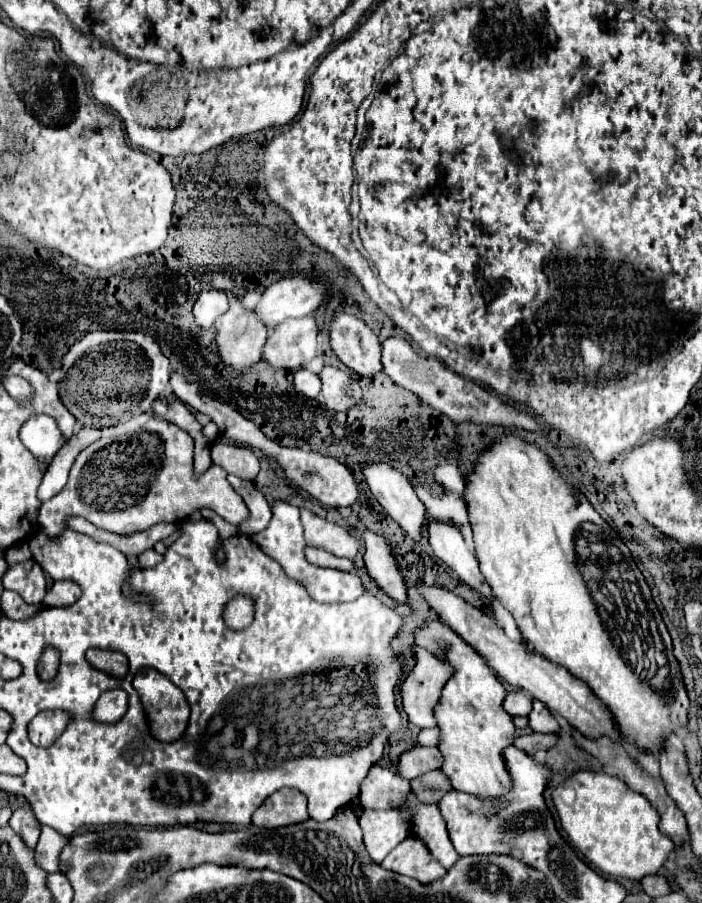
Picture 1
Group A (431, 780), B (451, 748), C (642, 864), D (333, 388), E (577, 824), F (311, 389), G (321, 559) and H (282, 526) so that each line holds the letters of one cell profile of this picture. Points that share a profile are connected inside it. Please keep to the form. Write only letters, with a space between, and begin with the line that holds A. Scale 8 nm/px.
A
B
C E
D
F
G
H

